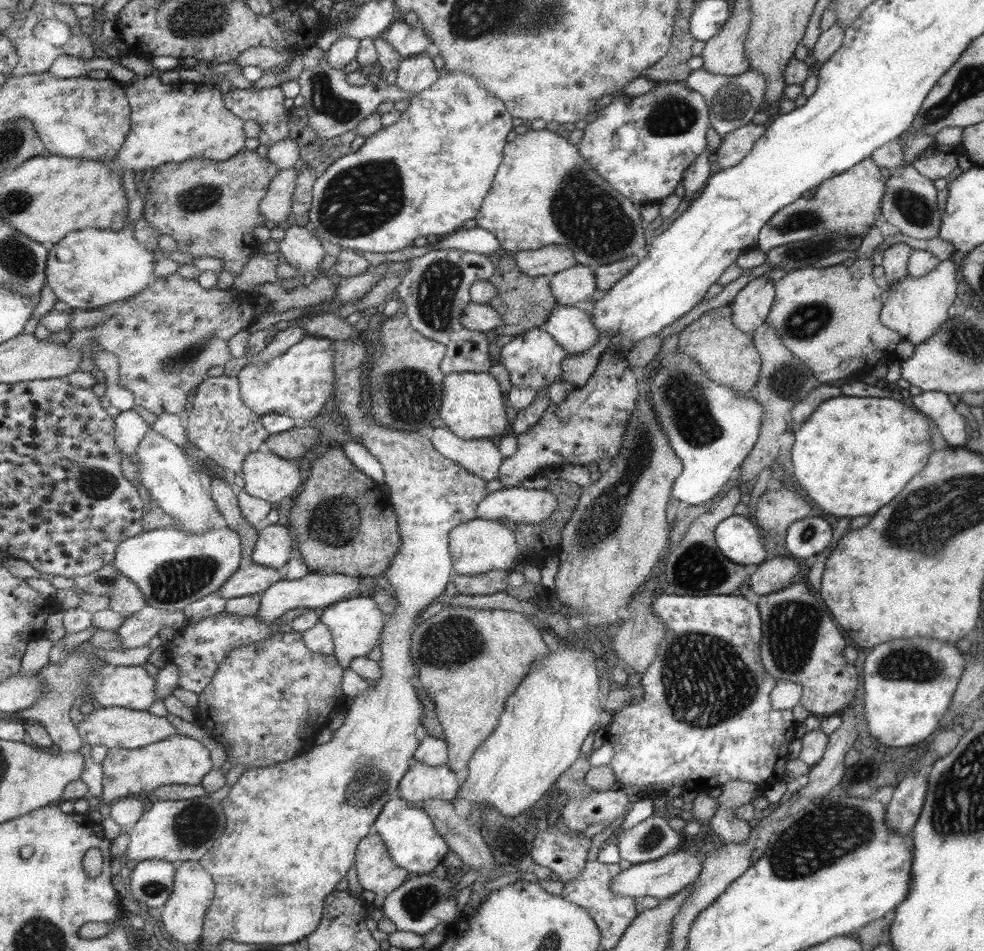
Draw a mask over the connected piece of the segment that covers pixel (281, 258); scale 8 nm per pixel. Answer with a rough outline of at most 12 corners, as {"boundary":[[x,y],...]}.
{"boundary":[[257,252],[248,258],[233,288],[251,291],[277,282],[286,264],[280,252]]}

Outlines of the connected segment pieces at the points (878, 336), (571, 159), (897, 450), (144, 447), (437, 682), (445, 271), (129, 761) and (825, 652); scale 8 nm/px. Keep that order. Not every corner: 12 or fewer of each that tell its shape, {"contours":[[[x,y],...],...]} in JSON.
{"contours":[[[873,225],[847,268],[775,282],[766,321],[820,382],[896,358]],[[554,131],[508,142],[475,220],[501,251],[602,267],[646,246],[630,199]],[[838,396],[795,432],[822,510],[874,514],[926,466],[930,419]],[[149,433],[140,482],[171,526],[198,535],[221,524],[203,476],[176,443]],[[445,607],[412,663],[463,784],[550,650],[522,614]],[[432,250],[394,292],[411,326],[447,346],[444,374],[487,373],[488,337],[461,318],[496,255]],[[178,733],[110,749],[102,821],[112,802],[166,785],[196,786],[208,748]],[[808,583],[759,595],[763,660],[814,716],[856,698],[844,636]]]}

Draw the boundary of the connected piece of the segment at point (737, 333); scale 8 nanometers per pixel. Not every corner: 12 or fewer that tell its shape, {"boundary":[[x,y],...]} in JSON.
{"boundary":[[731,305],[704,312],[679,348],[748,395],[761,358]]}

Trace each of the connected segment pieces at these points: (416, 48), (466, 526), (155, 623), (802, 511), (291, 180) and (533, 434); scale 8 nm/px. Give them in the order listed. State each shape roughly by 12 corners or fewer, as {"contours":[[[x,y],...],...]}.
{"contours":[[[400,17],[384,39],[402,59],[433,52],[432,39],[422,26]],[[476,518],[450,530],[454,573],[511,571],[518,538]],[[147,605],[121,626],[126,649],[147,646],[165,626],[188,625],[183,611]],[[772,484],[756,505],[764,530],[786,534],[812,506]],[[279,170],[259,205],[266,220],[290,216],[298,173]],[[622,346],[550,404],[498,480],[614,458],[639,396]]]}

